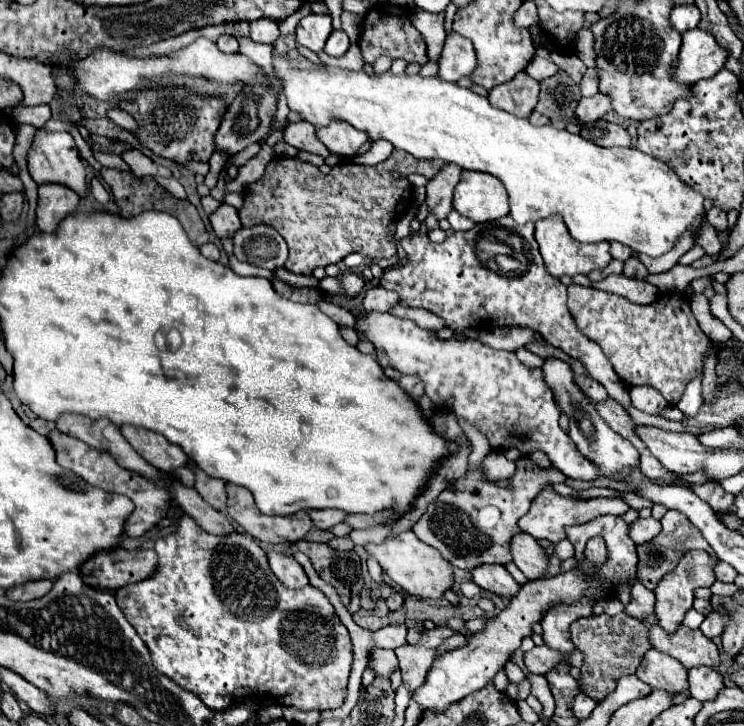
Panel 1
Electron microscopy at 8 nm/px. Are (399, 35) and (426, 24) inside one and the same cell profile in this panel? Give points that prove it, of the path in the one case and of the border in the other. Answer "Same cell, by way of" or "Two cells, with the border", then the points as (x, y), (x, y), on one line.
Two cells, with the border (410, 13), (414, 27), (416, 27), (416, 29), (420, 31), (422, 37), (424, 37), (425, 39), (427, 45), (427, 56), (429, 60)

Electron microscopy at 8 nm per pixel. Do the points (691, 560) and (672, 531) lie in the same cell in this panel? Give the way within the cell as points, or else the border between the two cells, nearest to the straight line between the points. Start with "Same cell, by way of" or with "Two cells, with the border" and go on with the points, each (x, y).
Two cells, with the border (654, 590), (658, 588), (658, 585), (666, 575), (674, 571), (682, 555), (687, 550), (707, 551), (710, 555), (716, 557)

